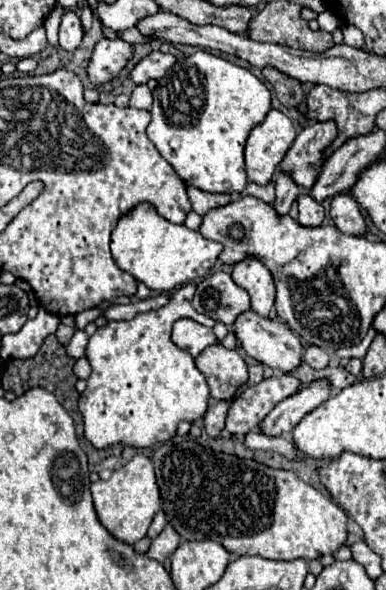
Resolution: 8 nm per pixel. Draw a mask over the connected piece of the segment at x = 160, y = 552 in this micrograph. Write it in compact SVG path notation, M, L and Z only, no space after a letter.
M165 525L165 529L159 533L159 537L153 539L153 543L147 551L147 557L163 563L167 557L171 557L171 553L177 549L177 545L179 545L177 531L171 525Z

